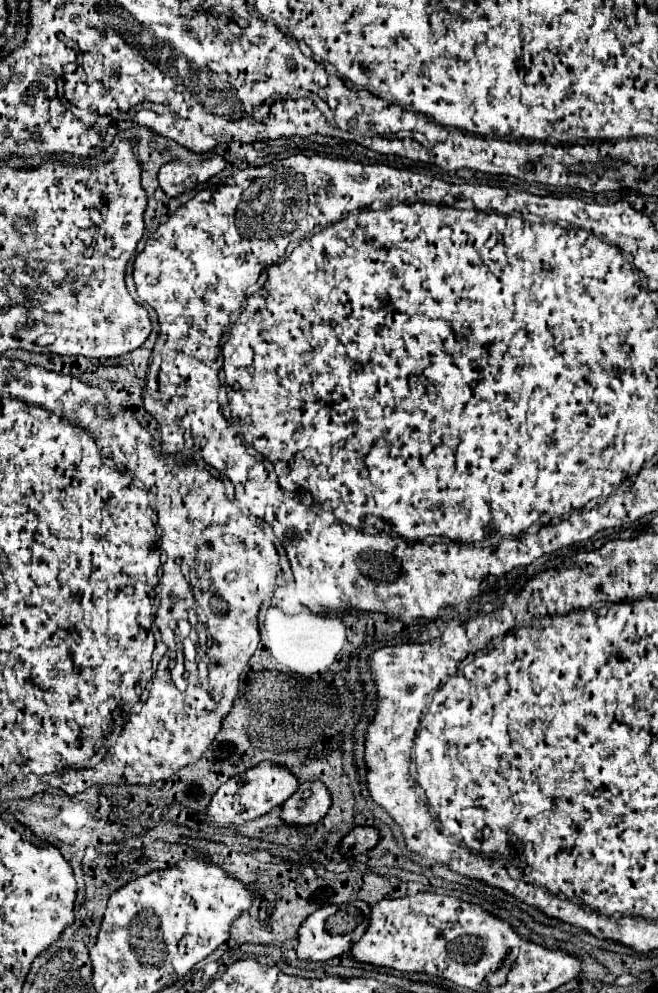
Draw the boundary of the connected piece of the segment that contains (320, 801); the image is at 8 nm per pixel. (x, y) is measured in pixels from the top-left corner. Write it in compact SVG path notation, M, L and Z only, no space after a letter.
M306 782L282 804L280 818L288 826L316 824L326 816L330 804L330 792L322 782Z

